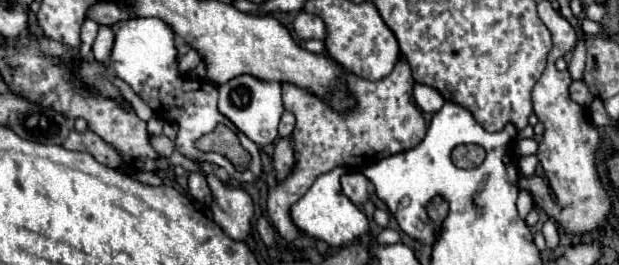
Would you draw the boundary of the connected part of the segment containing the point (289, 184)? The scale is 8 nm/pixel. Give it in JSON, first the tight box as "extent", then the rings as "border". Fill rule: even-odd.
{"extent":[267,58,427,240],"border":[[[405,58],[397,62],[389,76],[377,82],[363,80],[355,74],[345,74],[345,82],[349,90],[357,96],[357,108],[343,114],[333,112],[331,106],[315,94],[309,94],[293,84],[283,84],[283,106],[297,118],[297,126],[291,134],[295,166],[283,182],[277,182],[275,170],[267,174],[267,212],[277,232],[285,240],[297,240],[299,236],[299,230],[291,220],[291,206],[311,188],[311,184],[321,174],[347,164],[353,170],[363,170],[373,162],[417,146],[427,132],[425,118],[411,96],[415,82],[411,78],[411,68],[407,66]]]}

